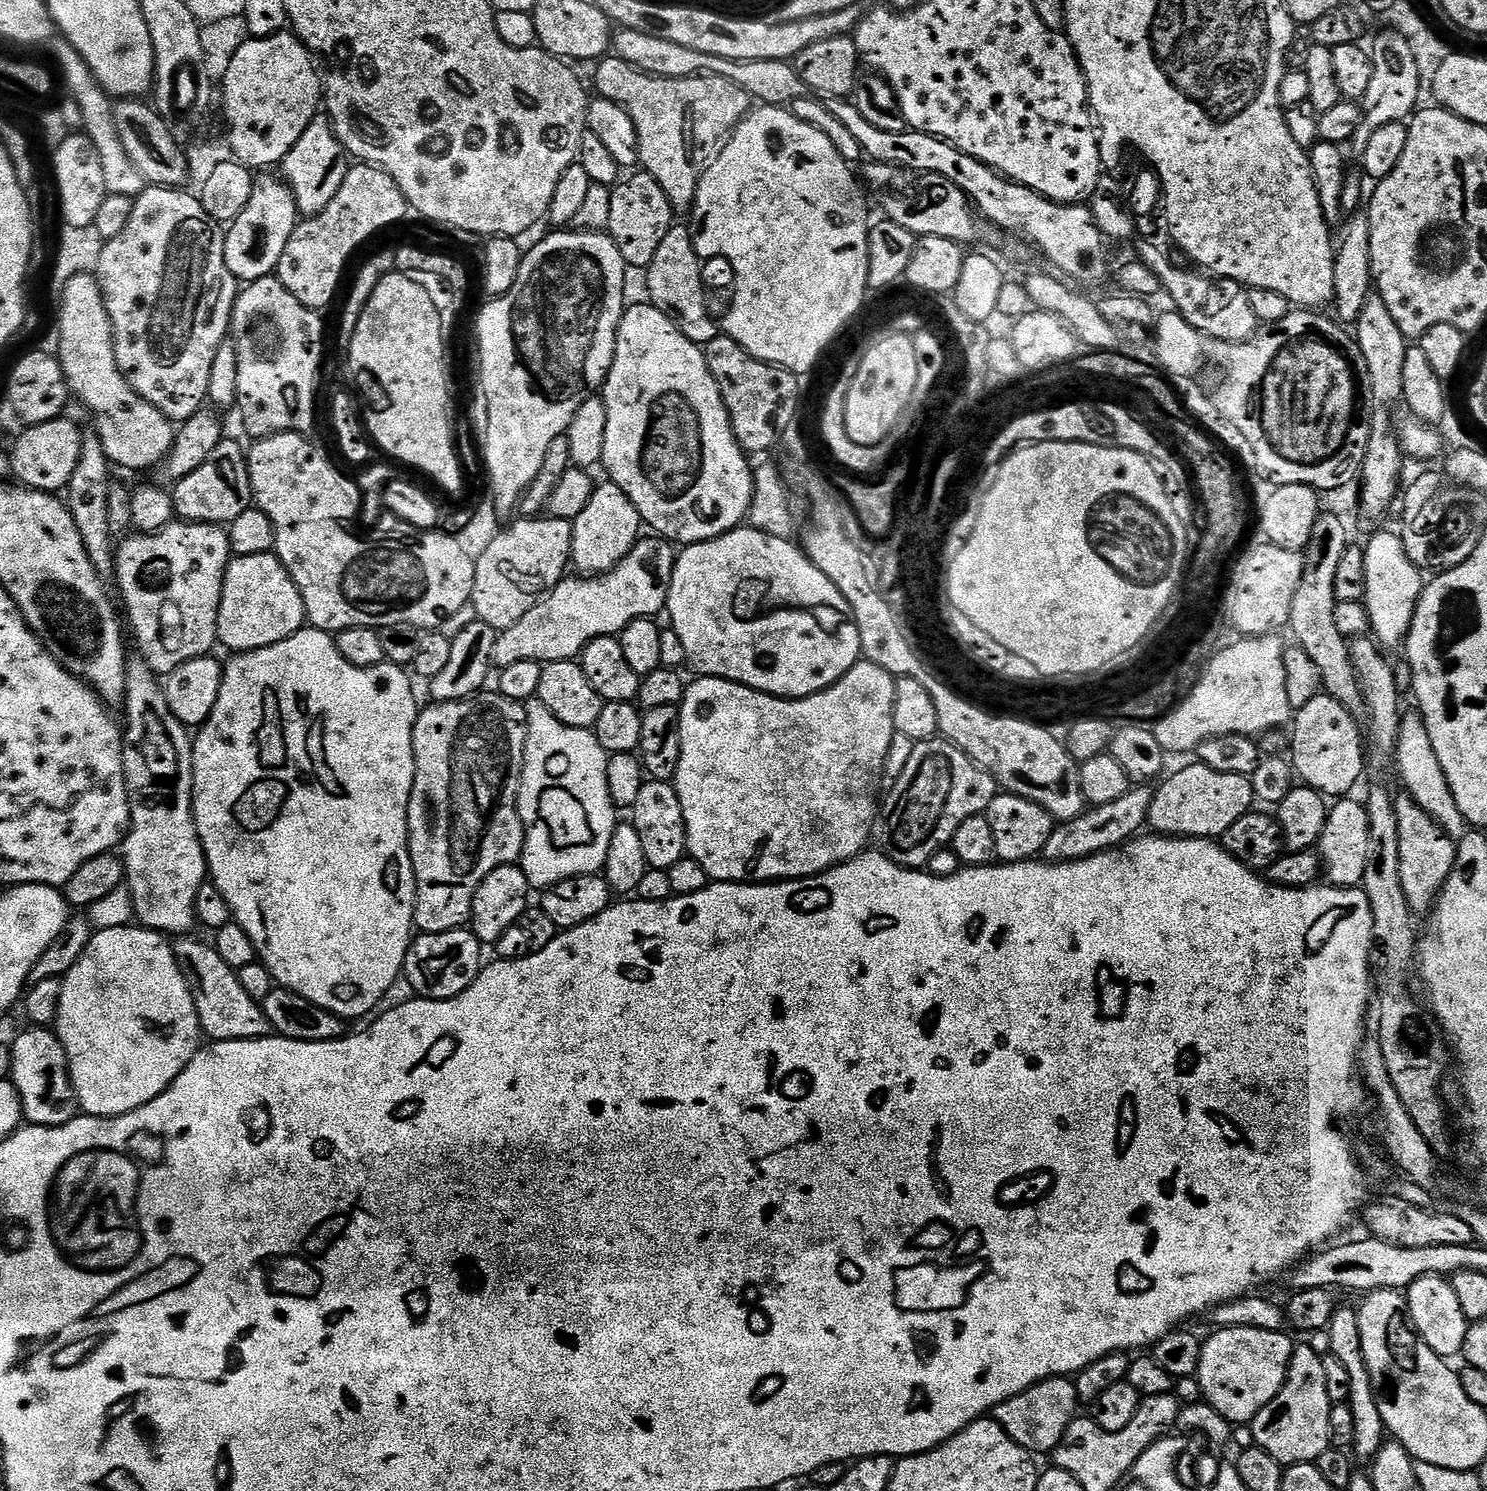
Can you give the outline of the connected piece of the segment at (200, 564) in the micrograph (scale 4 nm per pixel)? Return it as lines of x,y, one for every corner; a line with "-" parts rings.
173,522
157,532
132,534
124,539
128,538
121,544
119,541
115,549
114,580
120,583
120,596
145,664
157,674
167,674
182,666
182,662
209,655
218,644
216,623
230,559
227,531
219,524

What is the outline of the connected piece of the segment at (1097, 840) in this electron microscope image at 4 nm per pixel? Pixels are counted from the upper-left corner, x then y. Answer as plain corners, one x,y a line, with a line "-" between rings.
1132,786
1122,798
1118,798
1118,802
1097,804
1089,807
1078,818
1057,823
1052,829
1050,838
1046,838
1043,859
1050,864
1065,864
1071,860
1081,860
1087,856
1093,856
1096,852
1107,852
1110,848
1119,848
1121,844
1128,843
1148,823
1152,794
1151,787

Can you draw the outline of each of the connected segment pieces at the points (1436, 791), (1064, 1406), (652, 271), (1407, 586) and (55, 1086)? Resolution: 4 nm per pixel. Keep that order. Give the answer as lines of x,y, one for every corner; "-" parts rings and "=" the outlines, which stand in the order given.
1419,711
1405,715
1400,722
1400,741
1396,747
1395,763
1398,765
1398,776
1404,779
1407,795
1413,796
1429,812
1455,841
1467,836
1470,825
1464,819
1462,810
1454,802
1454,794
1450,794
1450,786
1446,782
1446,774
1442,774
1442,765
1438,762
1438,754
1434,754
1434,746
1430,746
1430,734
1424,725
1424,718
=
1051,1376
1049,1380
1038,1382
1030,1386
1030,1390
999,1404
994,1410
994,1418
1002,1430
1006,1430
1006,1434
1010,1434
1010,1438
1028,1453
1052,1454
1062,1442
1062,1434
1066,1434
1073,1420
1077,1419
1076,1408
1078,1401
1075,1383
1066,1376
=
677,223
662,238
654,262
646,269
648,296
653,308
662,310
690,338
690,342
705,345
718,334
718,320
708,313
708,292
704,289
704,268
702,257
696,253
692,241
692,229
687,223
=
1378,532
1363,547
1366,554
1366,594
1364,605
1368,612
1373,637
1383,649
1403,647
1413,622
1417,600
1423,592
1424,574
1408,558
1399,533
=
28,1026
25,1029
25,1032
10,1044
12,1050
12,1075
10,1079
22,1098
25,1121
29,1125
37,1124
47,1128
57,1128
70,1122
78,1115
76,1092
72,1088
72,1079
68,1073
68,1059
60,1044
60,1037
56,1035
55,1031
44,1026

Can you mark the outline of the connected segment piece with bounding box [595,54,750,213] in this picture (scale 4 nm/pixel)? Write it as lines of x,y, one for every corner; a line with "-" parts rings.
615,54
603,57
595,68
597,93
625,108
638,130
639,167
666,190
677,213
687,213
696,200
702,174
750,111
746,90
721,76
650,76

